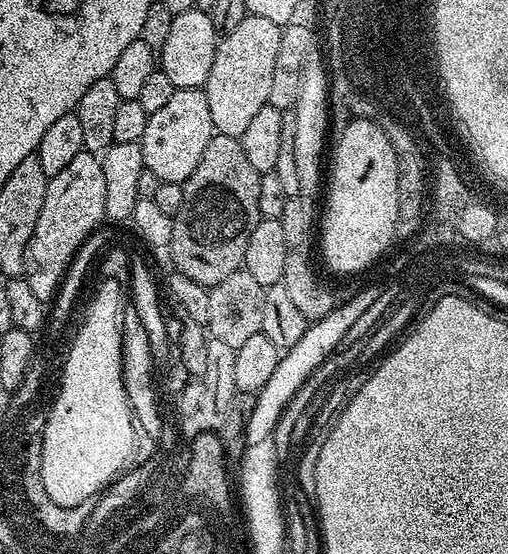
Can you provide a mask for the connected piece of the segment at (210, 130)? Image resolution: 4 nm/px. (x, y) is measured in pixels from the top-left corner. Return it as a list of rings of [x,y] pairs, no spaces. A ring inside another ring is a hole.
[[[205,89],[175,90],[173,96],[169,98],[168,104],[164,104],[164,108],[150,114],[148,128],[144,128],[141,143],[146,169],[156,172],[156,176],[161,182],[185,182],[188,176],[192,176],[192,172],[196,172],[196,164],[200,164],[200,160],[204,156],[204,148],[208,148],[208,140],[212,140],[215,133],[212,112],[208,112]]]

